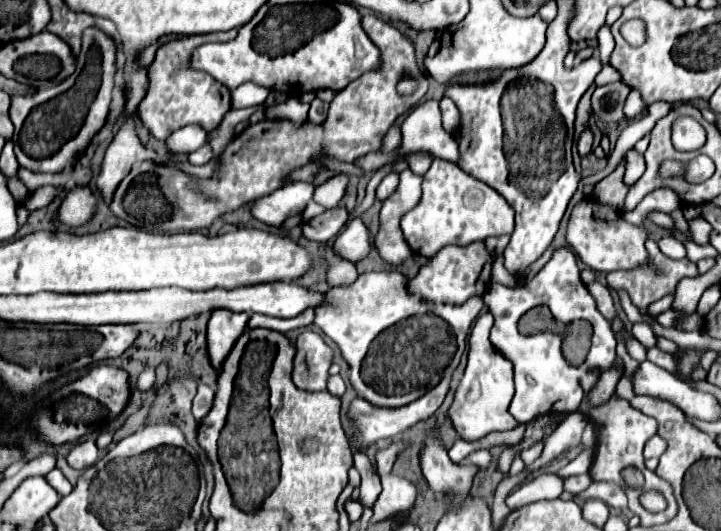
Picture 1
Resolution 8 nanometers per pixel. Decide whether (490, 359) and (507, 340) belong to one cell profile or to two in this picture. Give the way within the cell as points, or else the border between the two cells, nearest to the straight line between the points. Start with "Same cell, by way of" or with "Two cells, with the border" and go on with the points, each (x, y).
Two cells, with the border (488, 312), (494, 316), (494, 324), (489, 336), (490, 341), (496, 348), (496, 351), (499, 351), (513, 365), (513, 380), (516, 392), (509, 411)

